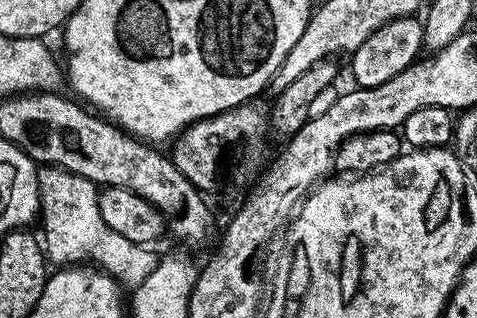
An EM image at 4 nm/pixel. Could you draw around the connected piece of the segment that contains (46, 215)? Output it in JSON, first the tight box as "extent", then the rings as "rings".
{"extent":[38,166,159,291],"rings":[[[38,166],[38,205],[42,234],[40,241],[44,253],[51,263],[58,268],[71,264],[82,264],[85,258],[97,264],[109,274],[119,286],[127,291],[134,291],[152,273],[159,260],[149,245],[127,240],[120,232],[112,232],[100,216],[98,207],[99,187],[89,182],[84,176],[76,176],[59,166]]]}

